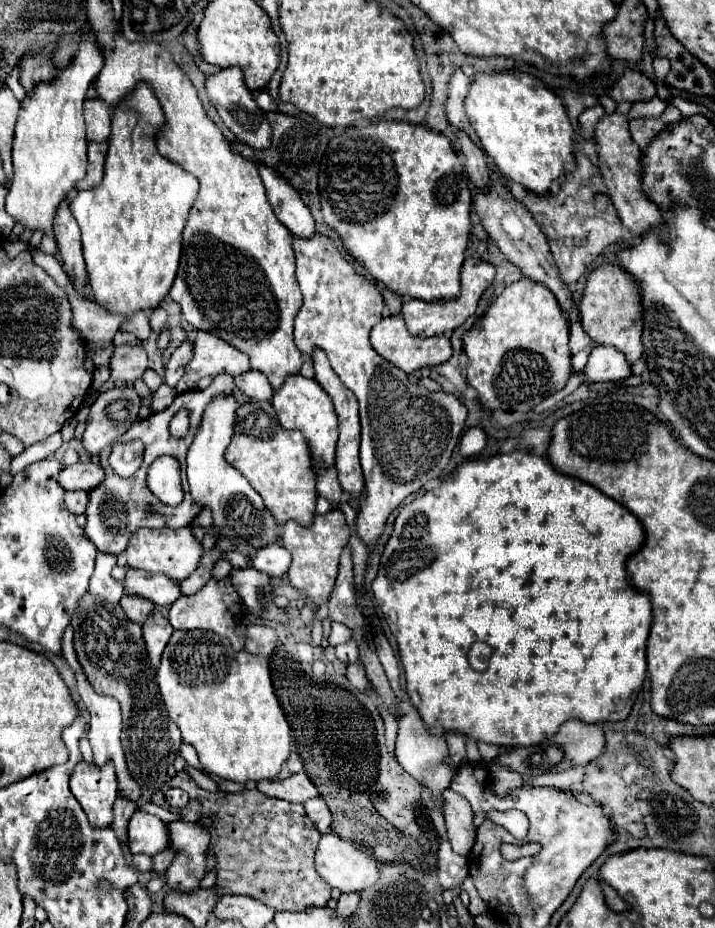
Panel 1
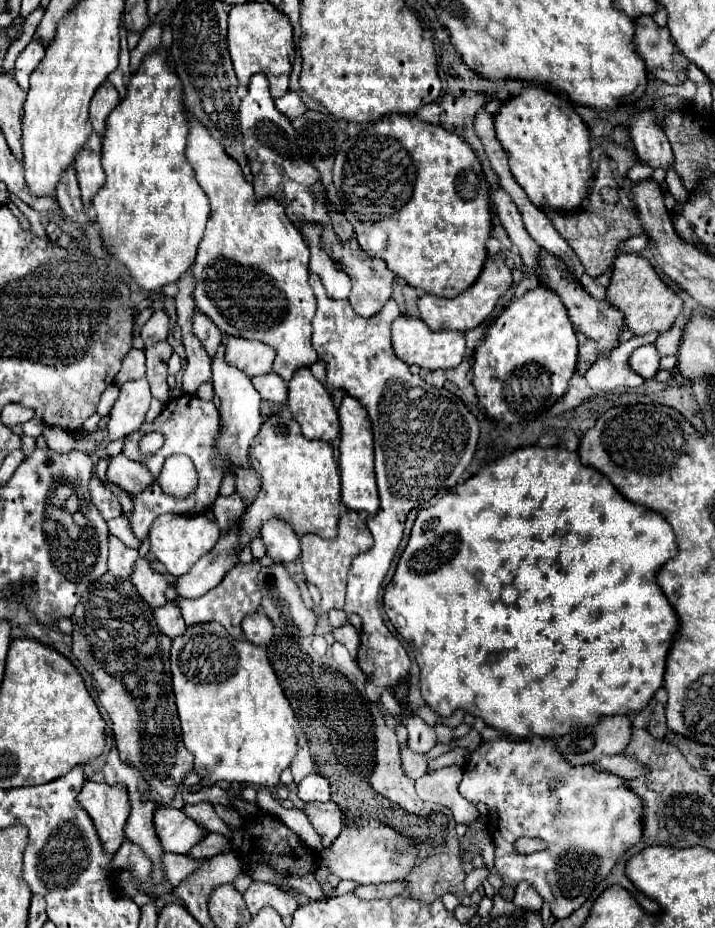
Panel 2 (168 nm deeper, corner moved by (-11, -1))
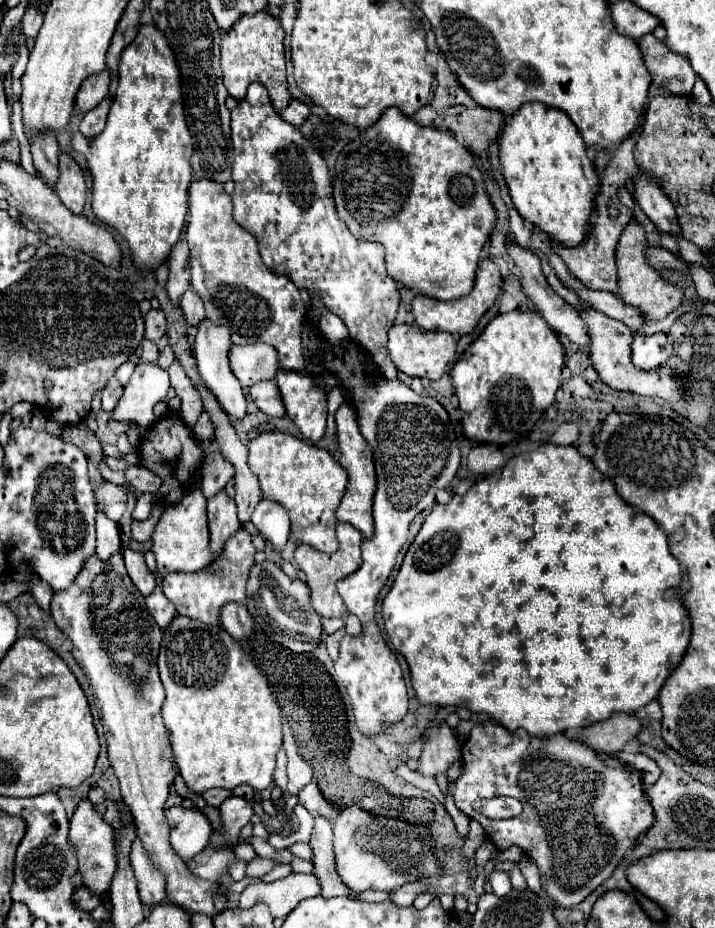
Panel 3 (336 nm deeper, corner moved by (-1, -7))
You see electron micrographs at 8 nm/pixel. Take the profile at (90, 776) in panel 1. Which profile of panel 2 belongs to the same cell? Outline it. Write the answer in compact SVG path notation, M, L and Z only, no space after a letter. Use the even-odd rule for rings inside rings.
M85 782L77 800L89 812L95 822L103 848L115 854L125 838L123 828L129 816L129 796L123 786Z

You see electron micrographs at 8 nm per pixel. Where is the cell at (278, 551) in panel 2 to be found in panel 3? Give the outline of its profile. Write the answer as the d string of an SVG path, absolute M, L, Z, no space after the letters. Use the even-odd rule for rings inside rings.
M261 498L251 522L267 538L267 542L275 546L277 552L283 550L289 538L289 516L285 514L283 506L277 506L277 502L267 502L267 498Z

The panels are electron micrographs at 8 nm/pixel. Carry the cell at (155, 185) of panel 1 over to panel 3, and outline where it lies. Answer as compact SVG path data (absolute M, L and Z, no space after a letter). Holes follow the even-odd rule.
M141 24L139 28L139 34L135 36L135 40L121 52L121 62L119 62L119 86L117 86L117 94L111 102L111 110L107 114L107 124L105 124L105 130L93 138L93 142L87 142L83 138L83 134L75 132L71 136L71 144L73 144L73 150L77 152L85 152L87 156L87 162L89 162L89 170L91 170L91 176L93 176L93 212L95 216L113 226L121 236L125 236L125 240L129 242L129 248L131 248L131 254L133 254L133 262L141 268L153 268L153 266L159 266L161 262L167 260L173 244L177 244L179 236L181 236L181 230L185 226L185 214L187 214L187 190L189 190L189 182L193 178L191 174L191 154L193 154L193 146L191 146L191 134L187 130L187 122L185 122L185 108L183 108L183 102L181 102L181 72L177 70L177 60L173 58L173 50L169 50L169 42L165 42L165 36L161 34L161 30L157 30L157 26L153 24Z

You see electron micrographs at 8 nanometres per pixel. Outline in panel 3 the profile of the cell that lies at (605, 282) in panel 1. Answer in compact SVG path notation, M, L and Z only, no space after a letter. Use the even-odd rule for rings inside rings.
M633 218L633 222L629 222L629 226L625 226L621 240L617 244L617 270L619 270L619 298L625 304L631 304L635 308L639 308L643 312L645 322L657 322L663 320L667 314L671 314L673 310L677 310L683 302L683 290L671 282L667 282L665 278L659 276L657 270L653 270L647 260L649 242L645 236L643 226Z

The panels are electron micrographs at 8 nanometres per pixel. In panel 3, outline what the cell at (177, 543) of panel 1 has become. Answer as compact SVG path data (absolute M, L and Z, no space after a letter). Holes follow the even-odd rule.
M199 488L189 490L177 506L167 506L153 532L153 554L157 558L157 572L167 576L169 572L195 572L211 564L213 552L209 548L209 526L205 512L207 498Z

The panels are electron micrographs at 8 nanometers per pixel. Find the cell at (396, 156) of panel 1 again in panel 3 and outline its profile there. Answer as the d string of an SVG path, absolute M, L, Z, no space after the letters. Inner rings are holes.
M397 108L385 110L383 116L371 128L363 130L337 156L337 164L335 164L335 172L333 172L333 198L335 198L339 218L347 224L349 232L353 232L361 240L381 242L385 246L387 272L389 272L391 278L395 278L395 282L401 282L403 286L411 288L413 292L425 294L425 296L431 296L431 298L437 298L437 300L455 300L455 298L461 298L461 296L471 292L471 288L475 284L475 270L477 270L477 262L479 262L479 252L481 252L483 244L489 240L491 230L495 228L497 214L495 214L495 208L489 202L489 196L485 192L485 180L483 180L479 166L475 164L473 152L467 150L467 146L459 144L453 138L453 134L441 132L441 130L431 128L431 126L419 126L413 118L401 114L401 110L397 110Z

